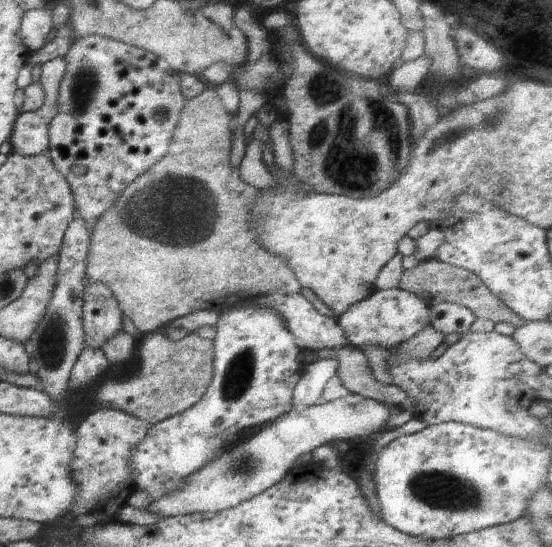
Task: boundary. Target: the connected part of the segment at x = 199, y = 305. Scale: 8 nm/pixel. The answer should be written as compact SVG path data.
M206 84L204 92L200 92L194 98L186 99L186 102L184 102L184 109L180 114L176 128L174 128L170 145L167 146L168 150L166 150L166 154L162 156L162 159L158 160L152 168L148 168L142 176L138 176L138 179L134 180L126 188L126 191L122 192L117 203L112 204L93 225L89 250L89 267L86 268L86 282L104 284L112 292L124 316L132 320L134 325L136 325L139 335L146 335L159 330L164 331L168 327L170 320L175 320L176 318L190 314L190 312L200 310L222 312L232 306L251 303L260 296L270 296L272 292L301 294L302 286L298 283L292 270L290 270L290 266L286 264L286 260L282 256L276 256L276 254L266 252L260 242L258 242L258 232L252 230L252 222L254 222L252 206L254 206L256 196L260 194L261 190L253 188L240 180L239 174L231 168L228 150L230 150L232 123L231 115L223 106L216 92L216 86Z

